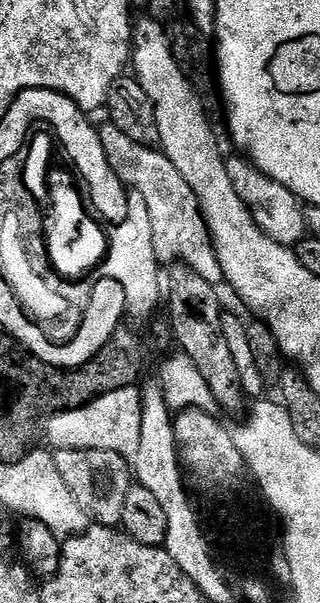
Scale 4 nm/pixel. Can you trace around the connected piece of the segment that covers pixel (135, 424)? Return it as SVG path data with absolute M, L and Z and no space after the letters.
M133 387L122 391L110 391L102 399L94 399L81 409L54 415L46 426L47 444L58 449L97 449L114 451L129 459L135 458L138 442L142 440L142 399L141 390Z

